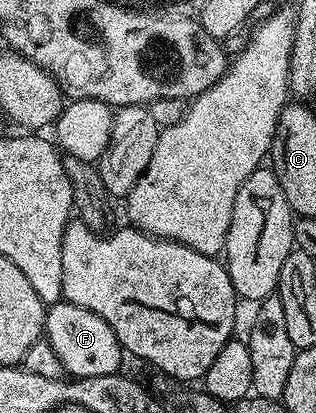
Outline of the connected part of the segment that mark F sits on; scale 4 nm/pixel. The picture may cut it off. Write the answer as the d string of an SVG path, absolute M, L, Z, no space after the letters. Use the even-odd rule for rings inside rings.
M64 299L48 306L43 337L51 343L51 347L55 347L55 355L59 355L70 378L111 375L122 368L123 350L115 331L111 331L111 323L95 315L95 311L87 311L86 307Z

